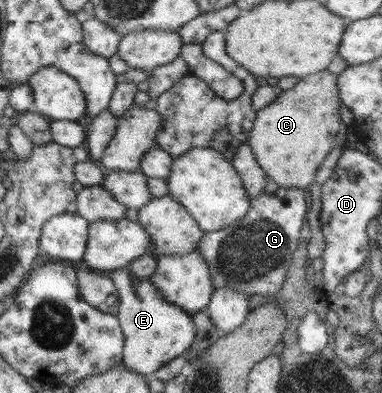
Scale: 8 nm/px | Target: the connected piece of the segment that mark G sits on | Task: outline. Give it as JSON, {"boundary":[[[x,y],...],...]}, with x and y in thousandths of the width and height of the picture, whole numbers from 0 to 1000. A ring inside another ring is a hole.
{"boundary":[[[730,476],[725,486],[715,491],[688,489],[678,499],[668,504],[654,501],[654,527],[652,539],[626,560],[618,560],[615,567],[602,573],[599,578],[589,578],[576,588],[539,590],[521,613],[516,639],[526,644],[526,651],[539,662],[550,687],[552,718],[560,738],[573,733],[607,733],[620,743],[639,743],[641,748],[652,748],[652,753],[675,748],[678,753],[694,753],[704,761],[723,756],[725,746],[738,735],[738,723],[743,720],[749,695],[754,692],[754,677],[764,669],[762,656],[767,656],[767,641],[777,631],[777,621],[783,621],[783,588],[798,573],[798,550],[804,547],[804,511],[798,506],[798,496],[793,481],[783,478],[741,478]]]}

